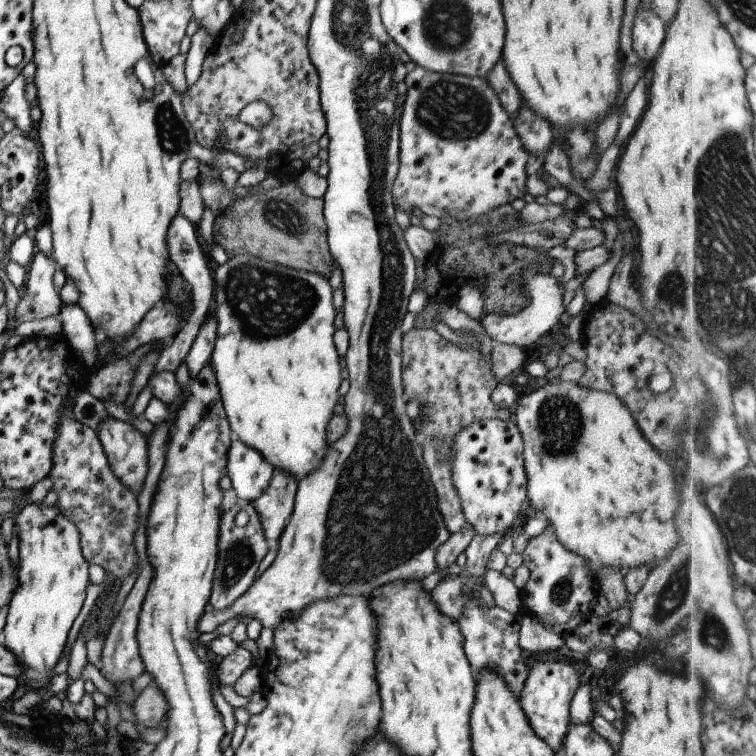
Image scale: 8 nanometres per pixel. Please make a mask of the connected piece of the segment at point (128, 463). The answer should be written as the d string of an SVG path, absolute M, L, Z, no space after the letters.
M112 418L101 423L98 434L114 474L138 496L148 476L146 434L131 423Z

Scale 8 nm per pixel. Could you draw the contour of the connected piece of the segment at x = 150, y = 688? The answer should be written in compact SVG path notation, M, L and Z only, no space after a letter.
M154 684L148 685L141 691L132 709L139 724L148 728L159 727L165 722L167 714L164 692L160 692Z

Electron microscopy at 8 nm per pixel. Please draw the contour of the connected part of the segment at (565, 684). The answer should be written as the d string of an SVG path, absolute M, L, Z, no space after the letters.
M540 660L534 663L529 670L518 696L533 732L544 739L554 752L563 744L564 737L568 732L571 722L569 706L580 683L579 673L570 663L558 660Z

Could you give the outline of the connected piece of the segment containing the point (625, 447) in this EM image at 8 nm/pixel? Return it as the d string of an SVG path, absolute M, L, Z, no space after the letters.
M551 380L544 386L528 392L528 394L521 394L517 404L512 409L512 418L517 424L523 440L528 504L532 506L534 512L540 512L547 521L551 522L557 541L566 550L587 558L595 568L620 567L621 570L627 571L632 567L640 566L640 564L650 564L650 562L662 560L670 552L670 548L676 546L678 534L674 528L674 512L678 508L680 498L676 496L678 492L676 492L672 468L658 452L654 452L652 444L642 436L641 426L634 422L630 409L614 393L589 389L575 382Z

